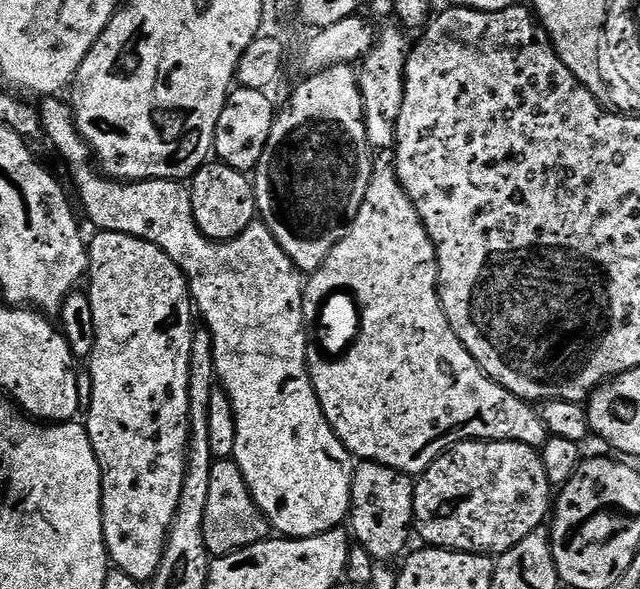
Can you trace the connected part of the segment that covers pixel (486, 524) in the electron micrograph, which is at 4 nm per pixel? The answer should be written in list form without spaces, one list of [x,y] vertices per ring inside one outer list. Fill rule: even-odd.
[[[468,438],[461,443],[455,443],[453,447],[448,448],[443,455],[434,460],[434,462],[422,472],[420,480],[415,482],[415,491],[413,493],[413,520],[415,534],[420,534],[423,541],[429,547],[444,547],[451,551],[475,551],[477,553],[503,553],[509,551],[522,537],[534,533],[538,528],[545,526],[550,512],[554,507],[554,487],[552,491],[552,479],[548,476],[549,464],[546,459],[540,456],[541,452],[535,447],[519,443],[517,440],[510,439],[477,439]]]

